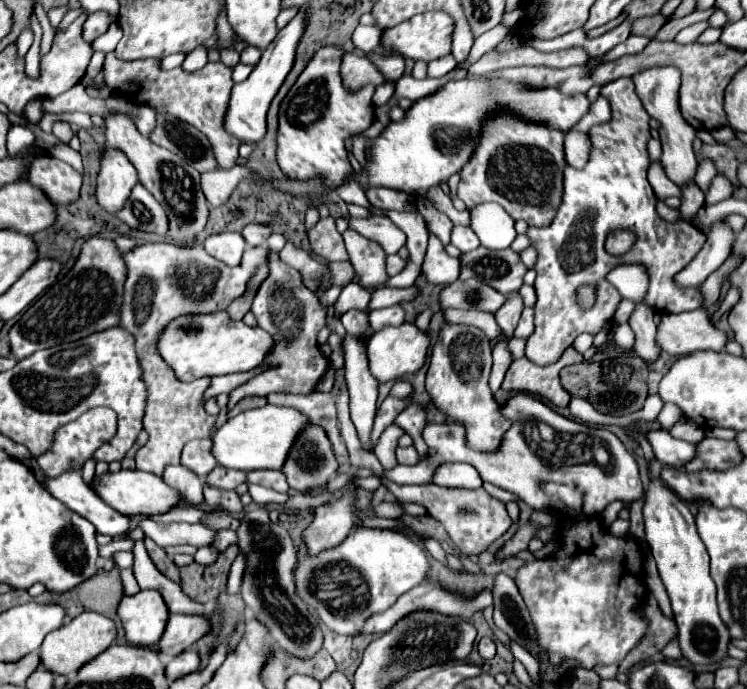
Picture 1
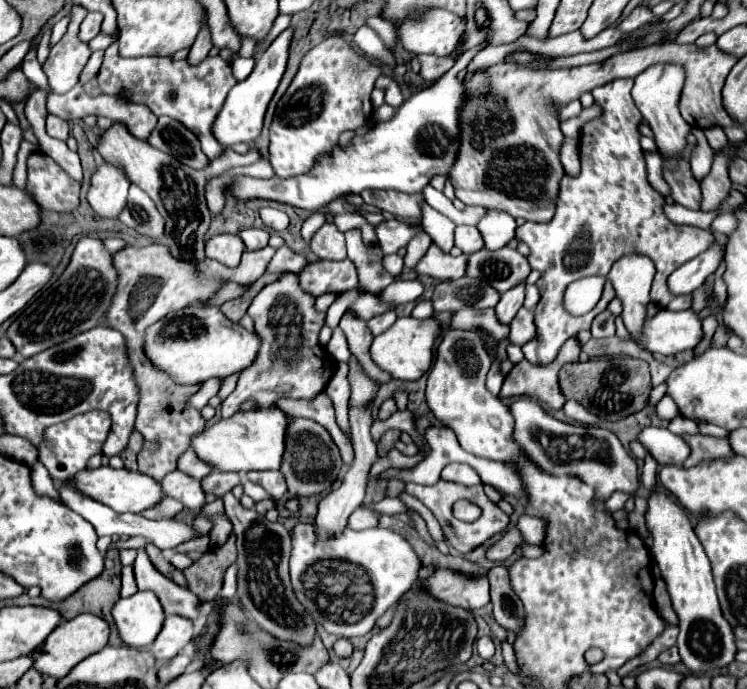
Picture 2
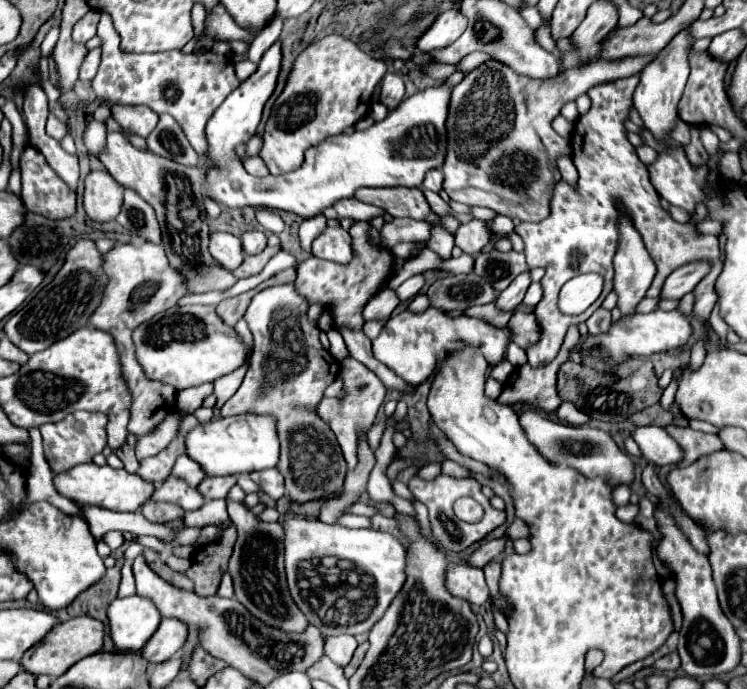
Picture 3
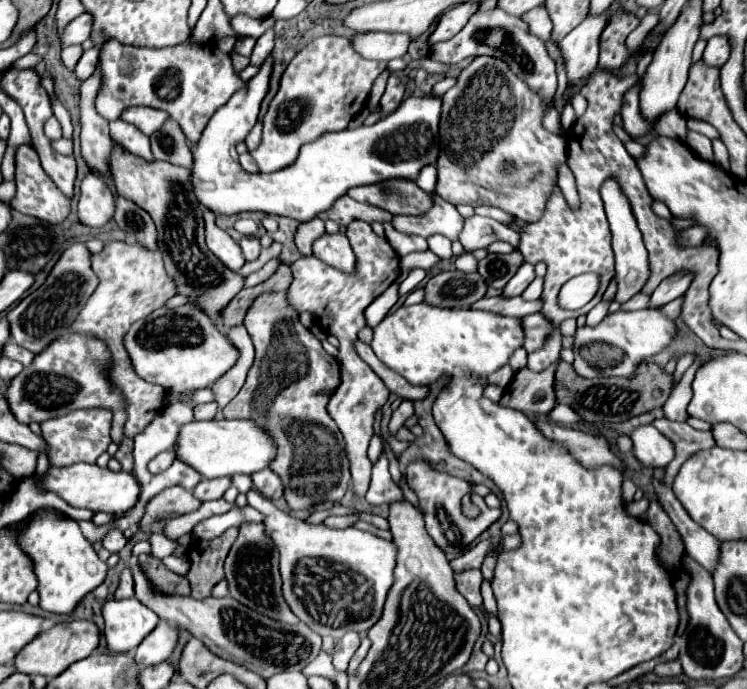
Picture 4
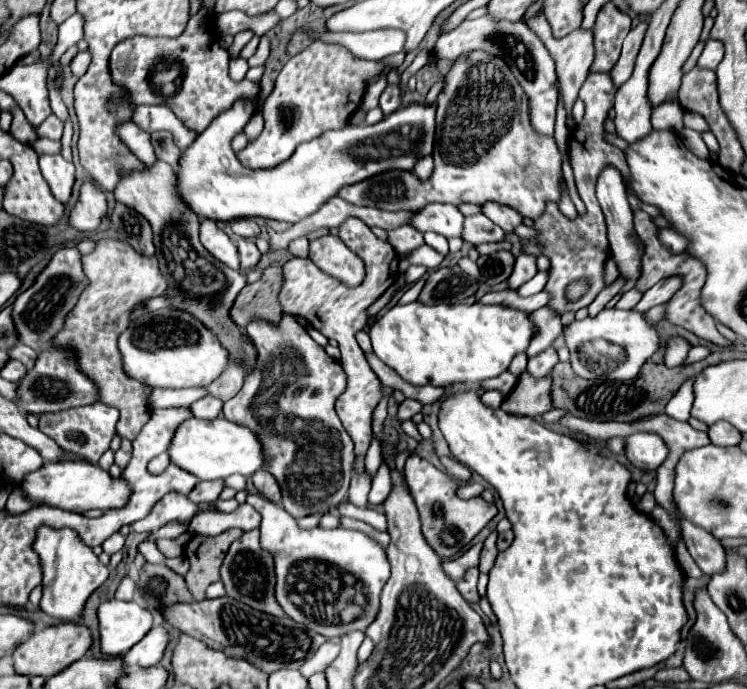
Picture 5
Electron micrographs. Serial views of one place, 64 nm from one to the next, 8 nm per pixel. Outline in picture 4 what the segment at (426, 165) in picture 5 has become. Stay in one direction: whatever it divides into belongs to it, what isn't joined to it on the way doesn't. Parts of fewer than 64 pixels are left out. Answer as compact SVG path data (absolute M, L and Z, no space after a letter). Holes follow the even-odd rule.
M435 165L423 167L415 182L424 191L433 192L437 182L437 170Z

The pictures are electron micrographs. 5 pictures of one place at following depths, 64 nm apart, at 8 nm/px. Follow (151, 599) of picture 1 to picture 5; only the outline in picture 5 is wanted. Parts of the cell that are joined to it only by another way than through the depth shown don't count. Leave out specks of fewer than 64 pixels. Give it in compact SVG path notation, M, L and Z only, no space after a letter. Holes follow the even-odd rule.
M110 600L98 608L100 650L108 658L126 654L152 628L154 618L136 602Z

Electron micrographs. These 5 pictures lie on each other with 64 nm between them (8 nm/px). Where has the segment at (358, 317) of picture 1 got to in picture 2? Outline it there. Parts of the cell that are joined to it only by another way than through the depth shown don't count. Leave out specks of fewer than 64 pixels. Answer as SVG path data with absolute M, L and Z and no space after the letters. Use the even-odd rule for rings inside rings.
M348 312L348 314L342 316L342 320L340 320L338 326L340 326L342 332L346 334L350 352L352 352L352 356L358 358L358 362L360 362L362 368L364 368L364 372L366 372L370 378L374 378L374 380L378 380L378 382L382 382L382 384L384 384L384 382L390 382L392 376L390 376L388 372L384 372L384 370L380 370L380 368L372 362L372 358L370 358L372 334L368 332L366 322L364 322L362 318L358 318L356 314Z

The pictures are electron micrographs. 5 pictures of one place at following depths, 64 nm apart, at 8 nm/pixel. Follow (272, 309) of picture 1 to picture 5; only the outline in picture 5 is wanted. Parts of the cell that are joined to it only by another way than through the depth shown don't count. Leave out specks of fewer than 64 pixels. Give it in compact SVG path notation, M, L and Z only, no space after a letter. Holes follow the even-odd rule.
M288 314L282 316L280 326L270 326L268 322L256 320L246 326L248 336L256 344L258 360L254 374L248 376L242 390L224 402L224 416L230 422L250 428L256 432L262 444L264 464L262 470L270 472L282 490L282 506L294 518L310 514L326 514L336 508L348 494L352 464L354 464L354 444L340 418L336 416L336 400L346 390L346 374L340 362L332 360L322 346L318 346L310 334Z

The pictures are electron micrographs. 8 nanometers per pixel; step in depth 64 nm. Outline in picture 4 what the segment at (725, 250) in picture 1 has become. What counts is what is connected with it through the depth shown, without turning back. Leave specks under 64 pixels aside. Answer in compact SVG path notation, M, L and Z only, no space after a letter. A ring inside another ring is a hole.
M678 272L674 276L668 276L666 280L662 280L658 284L658 288L650 294L650 302L648 302L648 308L660 308L662 304L674 300L674 298L680 298L688 284L692 282L692 274L690 272Z

